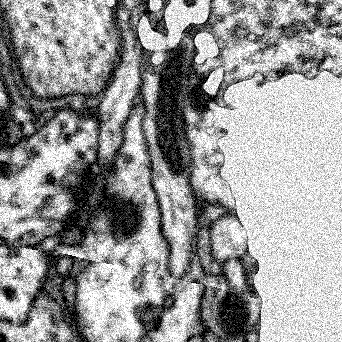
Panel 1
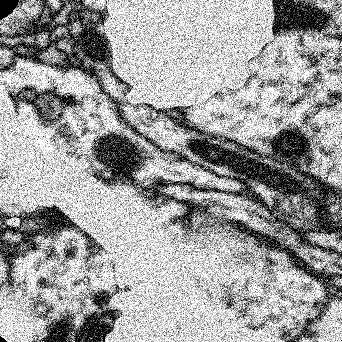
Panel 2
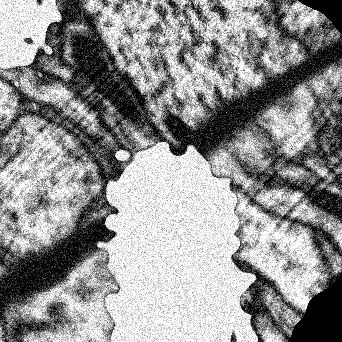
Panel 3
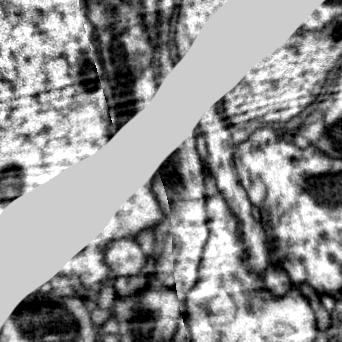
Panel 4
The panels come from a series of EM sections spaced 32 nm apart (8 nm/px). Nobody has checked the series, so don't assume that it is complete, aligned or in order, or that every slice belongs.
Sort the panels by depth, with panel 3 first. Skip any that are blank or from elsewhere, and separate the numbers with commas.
3, 4, 1, 2

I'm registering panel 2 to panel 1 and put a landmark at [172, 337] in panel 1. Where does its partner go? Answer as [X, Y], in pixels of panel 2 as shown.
[47, 77]

